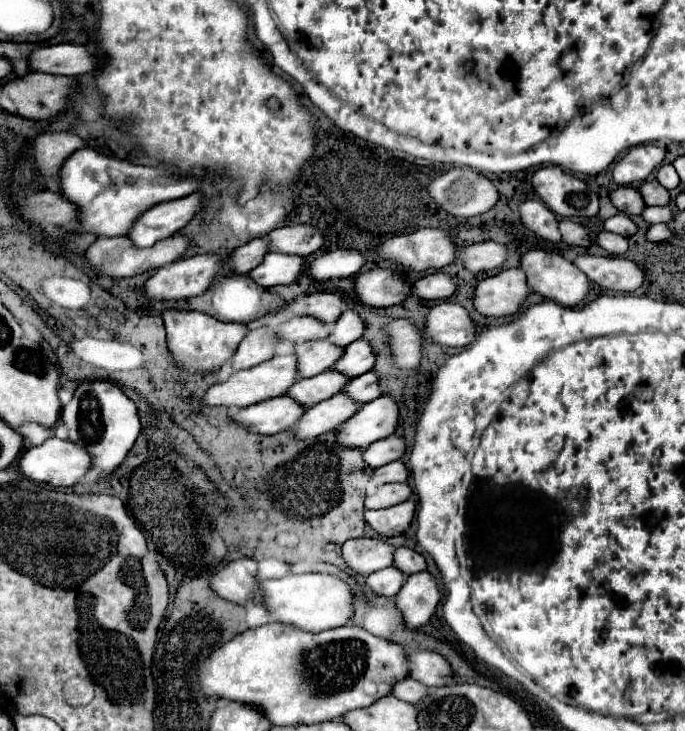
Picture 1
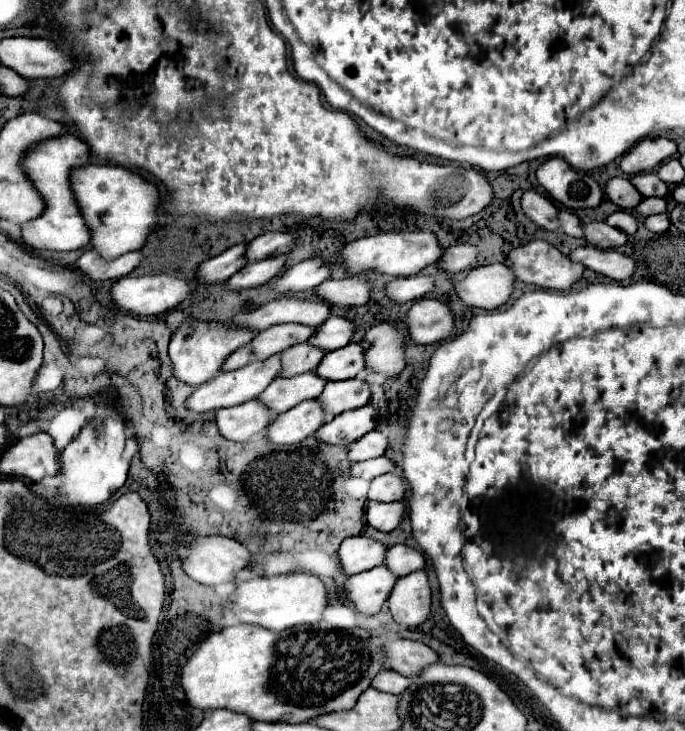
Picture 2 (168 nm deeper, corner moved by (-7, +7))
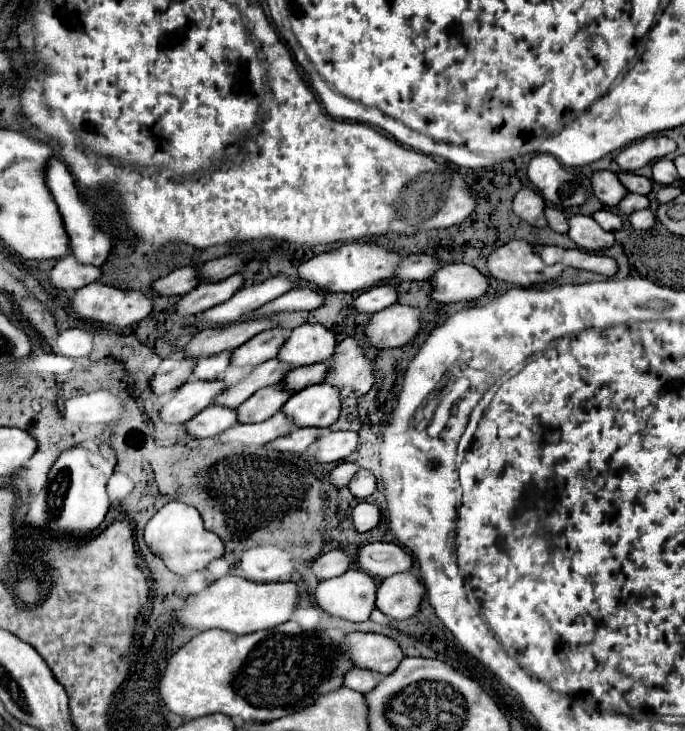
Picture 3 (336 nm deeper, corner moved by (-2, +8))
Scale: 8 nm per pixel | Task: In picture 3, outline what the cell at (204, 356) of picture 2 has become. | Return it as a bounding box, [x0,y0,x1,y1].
[150,358,196,396]

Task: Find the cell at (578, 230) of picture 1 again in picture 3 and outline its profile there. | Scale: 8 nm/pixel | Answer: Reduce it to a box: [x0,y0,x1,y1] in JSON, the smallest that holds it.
[546,206,568,234]

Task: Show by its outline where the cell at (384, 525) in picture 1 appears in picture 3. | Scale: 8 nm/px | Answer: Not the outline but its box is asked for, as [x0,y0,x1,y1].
[352,502,380,532]

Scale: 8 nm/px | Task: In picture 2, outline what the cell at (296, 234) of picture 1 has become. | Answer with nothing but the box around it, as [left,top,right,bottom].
[245,233,293,263]

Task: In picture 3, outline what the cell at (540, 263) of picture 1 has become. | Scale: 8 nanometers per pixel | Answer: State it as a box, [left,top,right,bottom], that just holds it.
[488,240,562,288]

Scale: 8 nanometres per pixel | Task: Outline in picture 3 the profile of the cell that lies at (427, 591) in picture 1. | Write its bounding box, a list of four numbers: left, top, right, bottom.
[376,572,424,620]

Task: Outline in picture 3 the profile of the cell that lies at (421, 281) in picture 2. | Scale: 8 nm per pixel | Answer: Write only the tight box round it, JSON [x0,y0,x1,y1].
[354,284,398,312]

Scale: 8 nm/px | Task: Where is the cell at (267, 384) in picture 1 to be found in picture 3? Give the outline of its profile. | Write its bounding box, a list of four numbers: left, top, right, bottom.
[160,380,228,424]

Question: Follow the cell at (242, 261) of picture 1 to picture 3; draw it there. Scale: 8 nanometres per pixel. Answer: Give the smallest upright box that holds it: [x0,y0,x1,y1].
[152,266,200,294]

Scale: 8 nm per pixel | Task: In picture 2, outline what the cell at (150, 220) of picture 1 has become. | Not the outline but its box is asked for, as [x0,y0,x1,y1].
[71,163,161,261]

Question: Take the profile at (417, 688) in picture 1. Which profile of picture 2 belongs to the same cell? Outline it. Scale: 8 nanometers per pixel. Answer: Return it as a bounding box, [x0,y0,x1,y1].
[371,669,409,695]

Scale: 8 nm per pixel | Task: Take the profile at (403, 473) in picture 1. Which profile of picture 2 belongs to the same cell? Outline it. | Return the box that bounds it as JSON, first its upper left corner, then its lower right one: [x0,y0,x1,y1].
[351,457,395,481]

